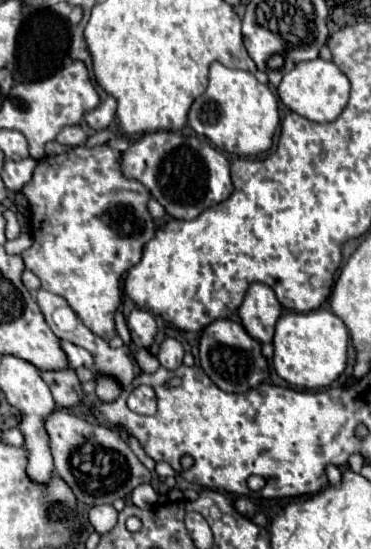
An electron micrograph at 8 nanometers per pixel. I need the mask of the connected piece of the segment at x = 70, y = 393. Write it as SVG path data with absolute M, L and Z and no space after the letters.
M65 367L61 371L39 371L39 375L49 385L53 399L59 407L73 407L81 401L83 391L71 367Z

